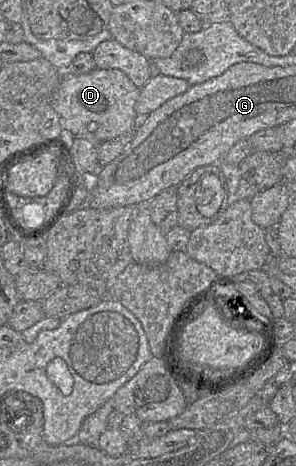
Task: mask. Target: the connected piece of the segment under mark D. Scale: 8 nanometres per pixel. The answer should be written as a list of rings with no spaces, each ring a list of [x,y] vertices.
[[[95,68],[80,75],[64,71],[51,107],[58,114],[64,131],[76,138],[102,143],[136,130],[139,117],[135,104],[139,95],[140,88],[119,69]]]

